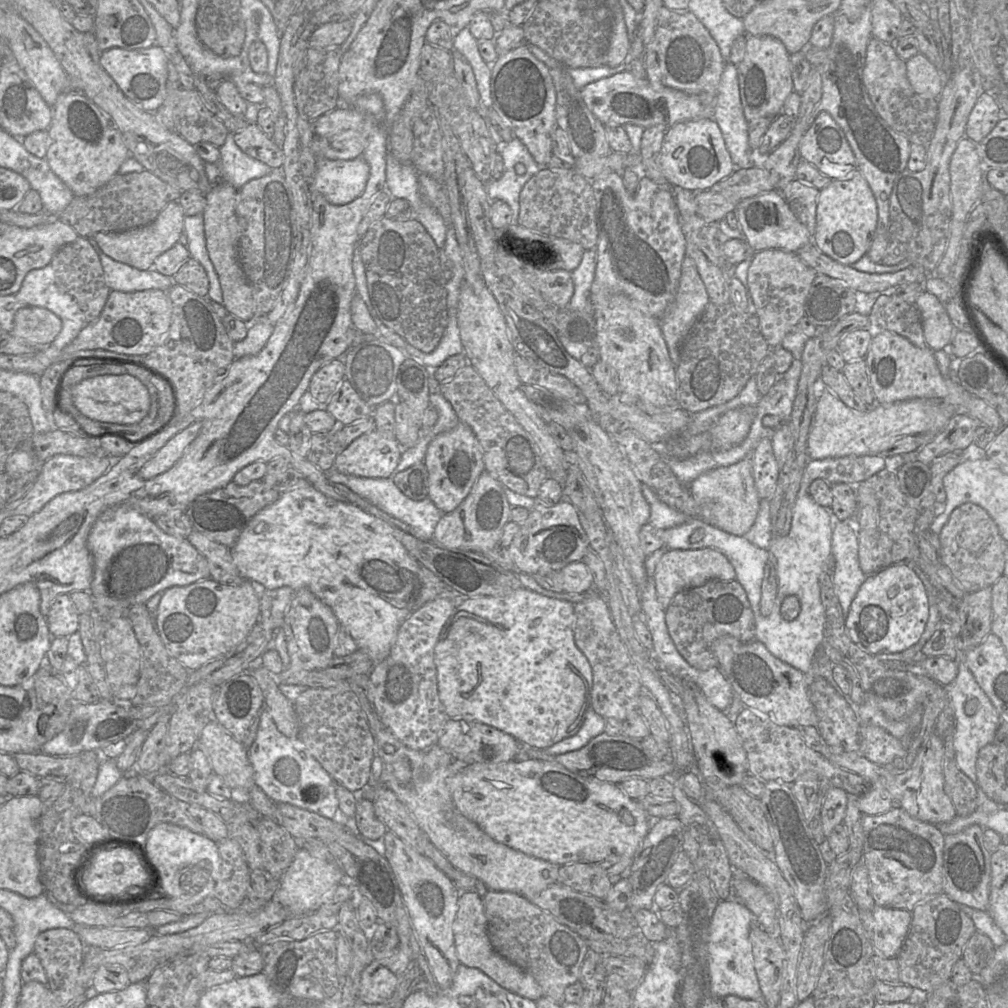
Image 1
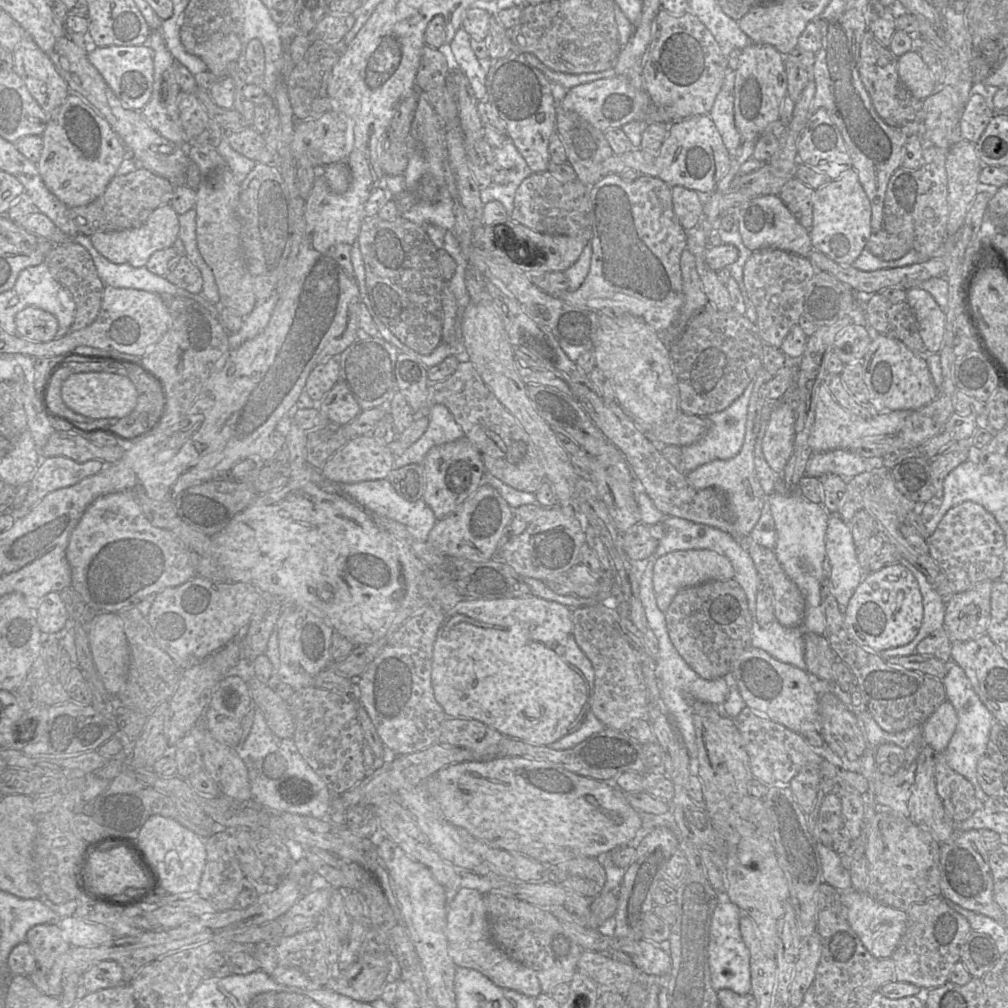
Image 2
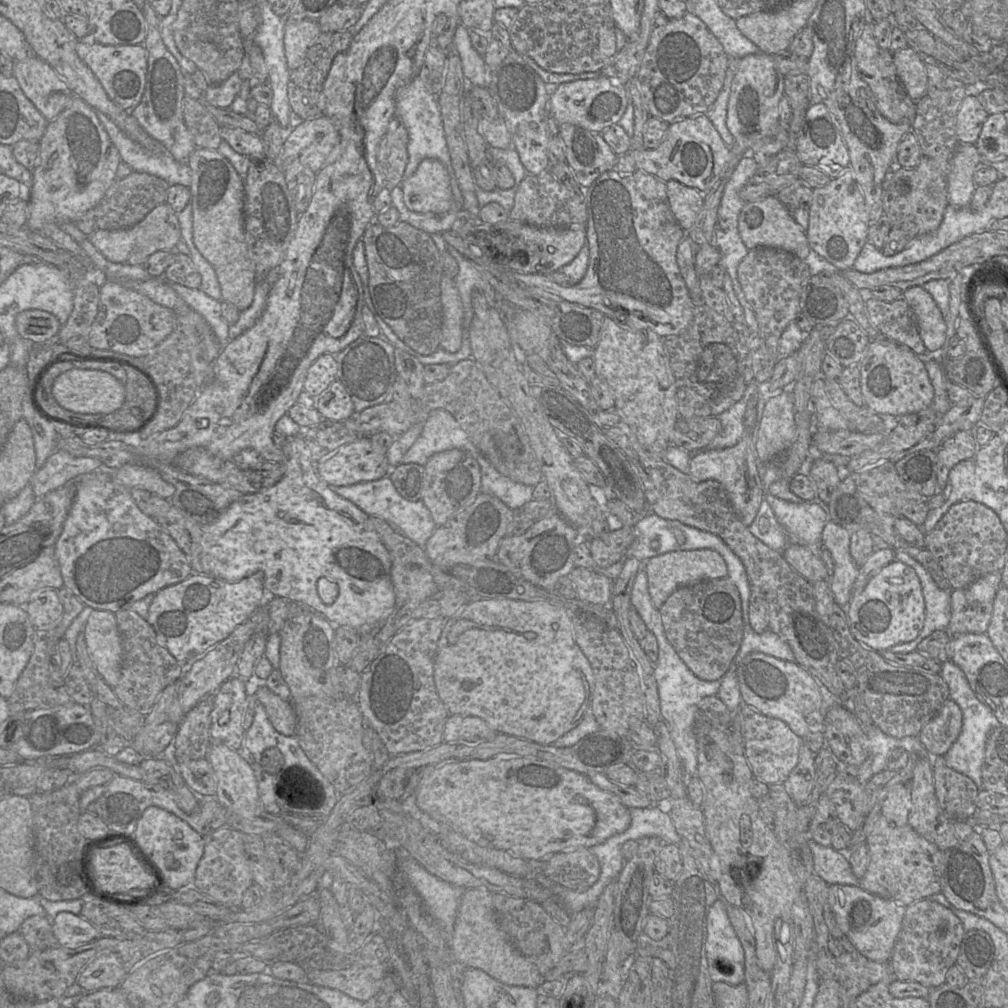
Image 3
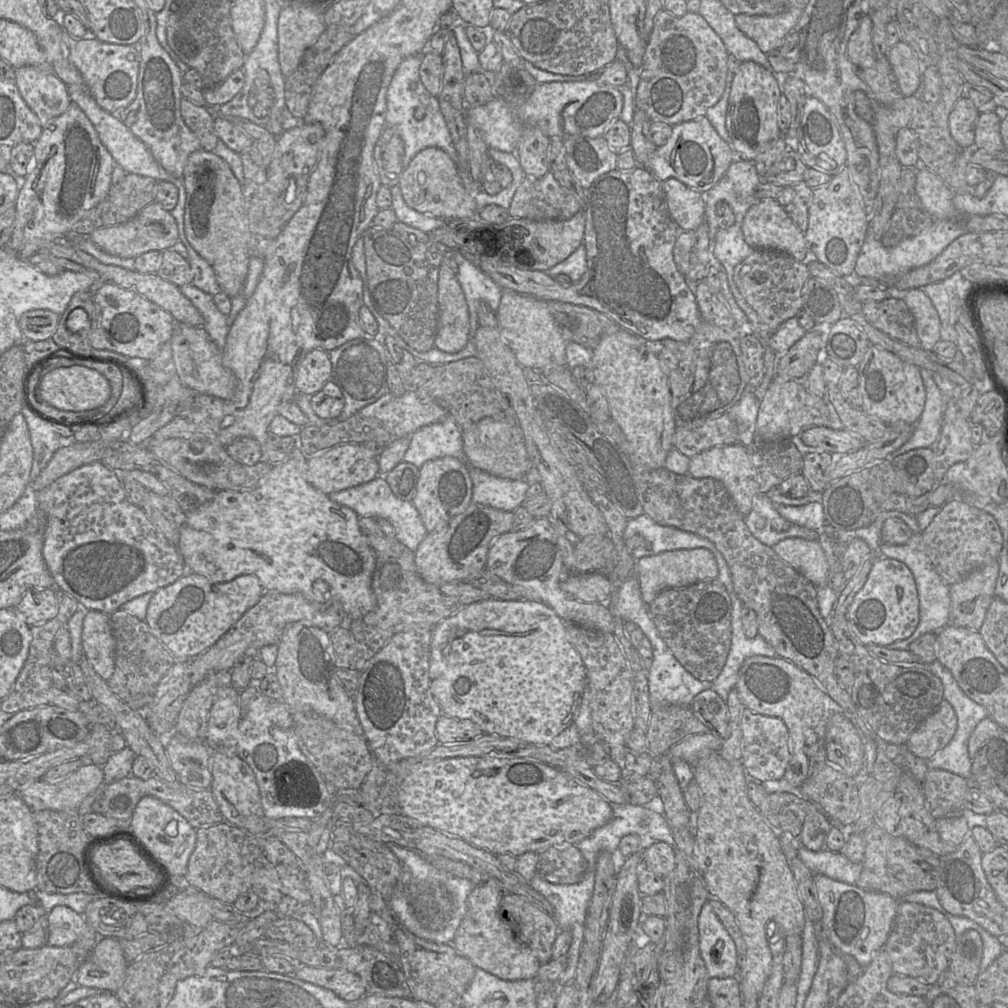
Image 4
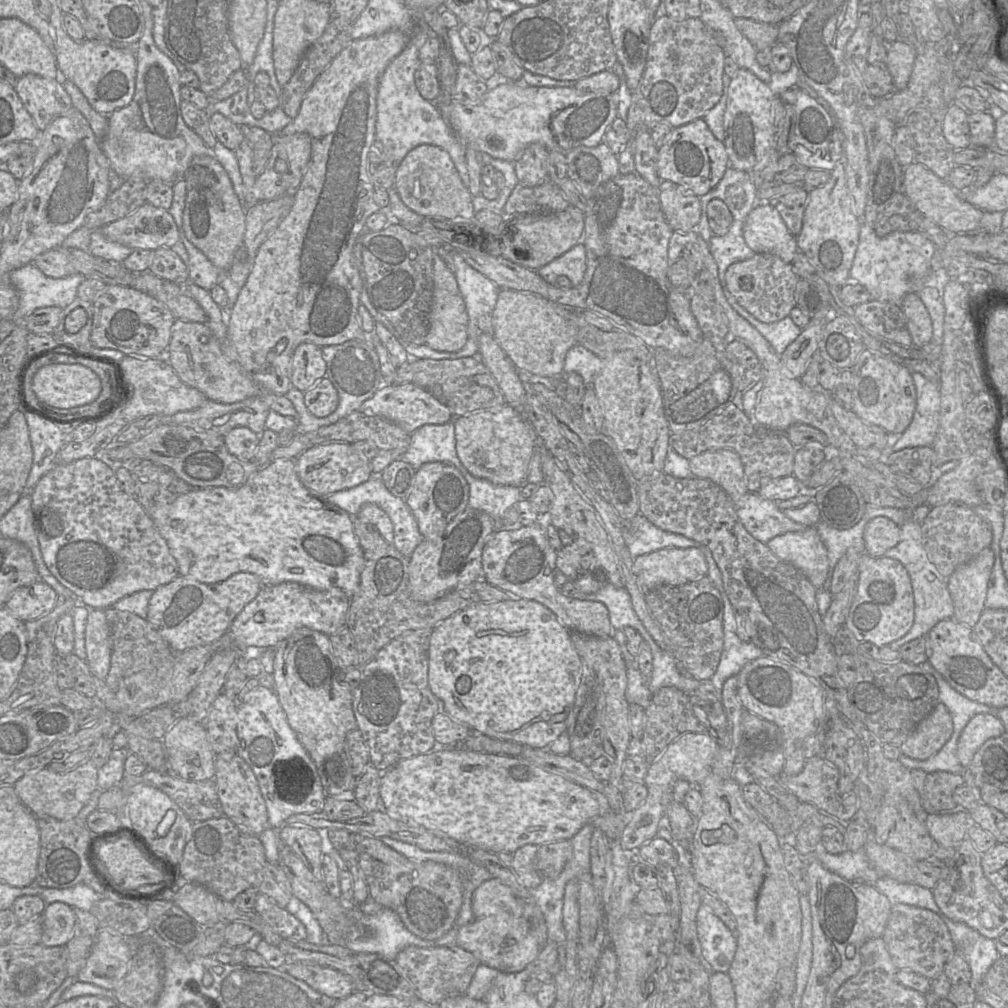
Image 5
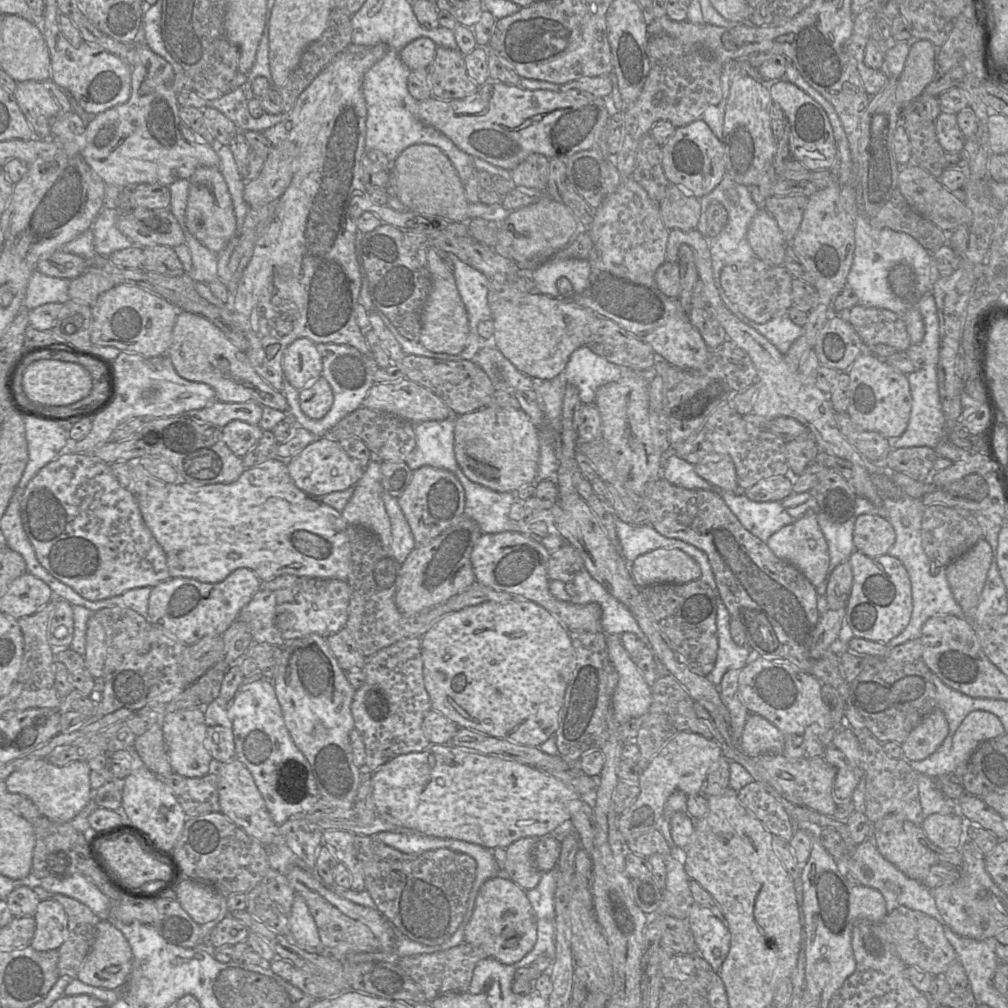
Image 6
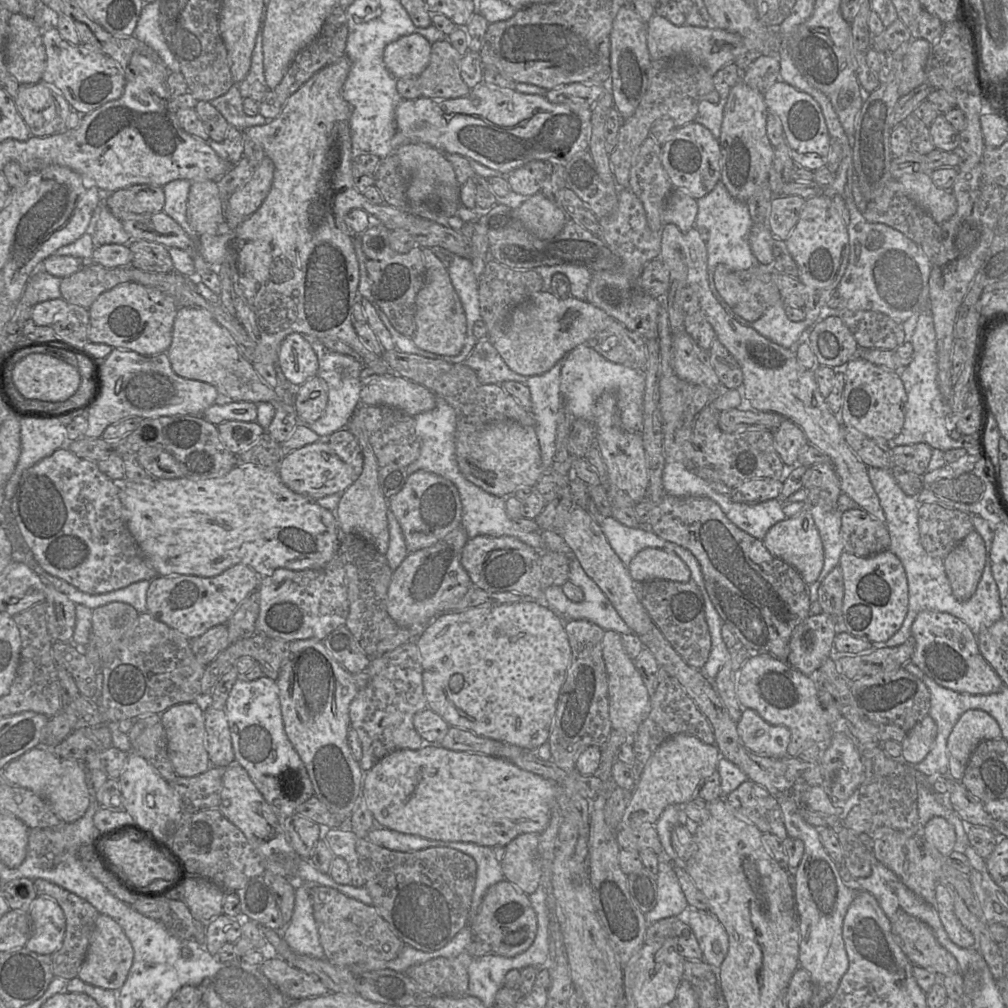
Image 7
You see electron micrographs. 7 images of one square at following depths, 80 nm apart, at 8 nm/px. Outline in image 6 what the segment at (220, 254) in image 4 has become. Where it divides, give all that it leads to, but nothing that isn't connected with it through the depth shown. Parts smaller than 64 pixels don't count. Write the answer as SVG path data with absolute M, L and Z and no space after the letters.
M201 166L189 177L185 223L190 233L210 251L219 254L236 231L236 217L227 183L218 167Z

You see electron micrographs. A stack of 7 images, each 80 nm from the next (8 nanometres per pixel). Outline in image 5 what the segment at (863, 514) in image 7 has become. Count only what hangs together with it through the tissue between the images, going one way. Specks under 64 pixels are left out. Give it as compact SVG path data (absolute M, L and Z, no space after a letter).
M875 517L864 528L865 553L872 557L882 557L899 543L900 536L899 525L887 517Z

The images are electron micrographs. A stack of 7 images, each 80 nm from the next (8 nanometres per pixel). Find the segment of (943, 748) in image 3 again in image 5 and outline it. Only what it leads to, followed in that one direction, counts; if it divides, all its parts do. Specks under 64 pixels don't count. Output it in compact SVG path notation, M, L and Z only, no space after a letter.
M941 702L924 718L900 746L902 754L926 760L937 753L953 733L953 720L948 708Z

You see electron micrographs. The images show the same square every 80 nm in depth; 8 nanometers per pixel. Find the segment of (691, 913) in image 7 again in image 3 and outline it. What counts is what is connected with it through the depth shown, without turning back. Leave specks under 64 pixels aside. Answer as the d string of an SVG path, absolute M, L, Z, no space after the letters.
M717 900L707 917L706 957L712 983L745 983L743 947L727 915L727 903Z

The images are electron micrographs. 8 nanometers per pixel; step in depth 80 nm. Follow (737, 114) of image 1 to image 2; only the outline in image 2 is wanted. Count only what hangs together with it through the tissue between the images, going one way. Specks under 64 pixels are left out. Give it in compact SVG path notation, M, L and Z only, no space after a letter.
M728 68L723 85L709 111L709 116L714 121L731 156L742 142L742 136L734 120L735 76L735 71Z

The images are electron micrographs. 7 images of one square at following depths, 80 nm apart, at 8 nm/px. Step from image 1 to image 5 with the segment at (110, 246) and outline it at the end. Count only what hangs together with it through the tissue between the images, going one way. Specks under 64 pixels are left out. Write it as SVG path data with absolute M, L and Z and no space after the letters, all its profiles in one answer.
M149 203L140 206L132 214L102 227L101 231L108 240L132 250L171 248L181 240L171 213Z

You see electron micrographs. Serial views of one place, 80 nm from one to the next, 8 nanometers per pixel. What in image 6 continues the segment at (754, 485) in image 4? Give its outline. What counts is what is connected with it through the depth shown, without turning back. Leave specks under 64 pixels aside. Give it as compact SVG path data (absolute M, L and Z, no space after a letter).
M713 454L694 465L702 479L727 492L738 489L735 465L727 454Z

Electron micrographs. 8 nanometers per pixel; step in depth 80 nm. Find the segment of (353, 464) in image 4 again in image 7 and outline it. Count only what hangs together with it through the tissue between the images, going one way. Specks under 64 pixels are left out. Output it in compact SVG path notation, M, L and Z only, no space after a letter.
M326 439L295 449L282 457L278 474L290 490L314 500L342 494L355 481L352 468L337 456Z

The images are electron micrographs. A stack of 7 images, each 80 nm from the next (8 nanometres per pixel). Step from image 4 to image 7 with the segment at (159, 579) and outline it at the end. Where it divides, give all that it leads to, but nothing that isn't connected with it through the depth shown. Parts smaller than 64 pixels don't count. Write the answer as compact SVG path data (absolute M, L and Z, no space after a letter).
M65 445L57 449L52 455L43 458L23 472L18 482L16 492L10 502L11 520L15 522L25 547L30 550L33 558L43 568L43 570L52 576L68 582L82 592L88 594L104 594L127 587L128 585L138 581L151 581L153 578L158 576L158 574L148 563L141 548L127 527L126 519L124 517L124 508L120 500L120 488L120 484L112 481L99 470L97 462L76 456Z

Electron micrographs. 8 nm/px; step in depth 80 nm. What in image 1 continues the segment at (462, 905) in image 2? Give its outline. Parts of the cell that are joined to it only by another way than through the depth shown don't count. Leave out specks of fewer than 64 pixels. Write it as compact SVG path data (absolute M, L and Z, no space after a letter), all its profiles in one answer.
M465 891L460 893L452 928L456 955L460 964L481 970L502 988L522 997L535 1002L543 997L540 985L530 973L508 961L493 949L488 935L482 892Z

